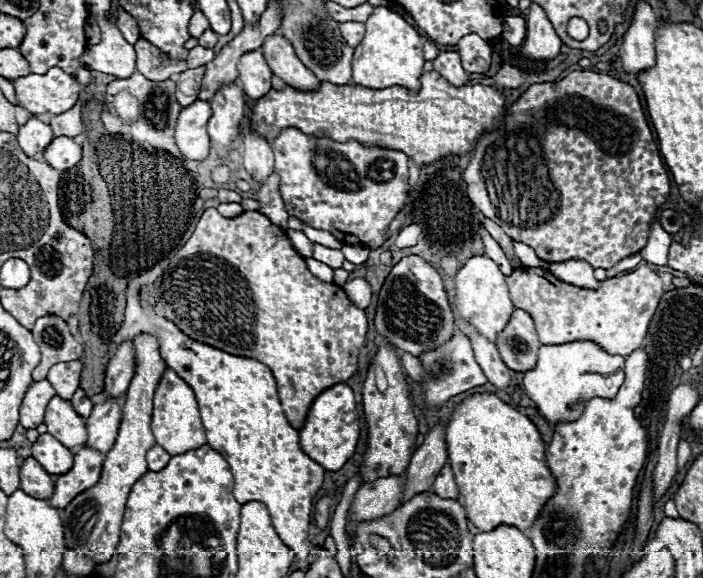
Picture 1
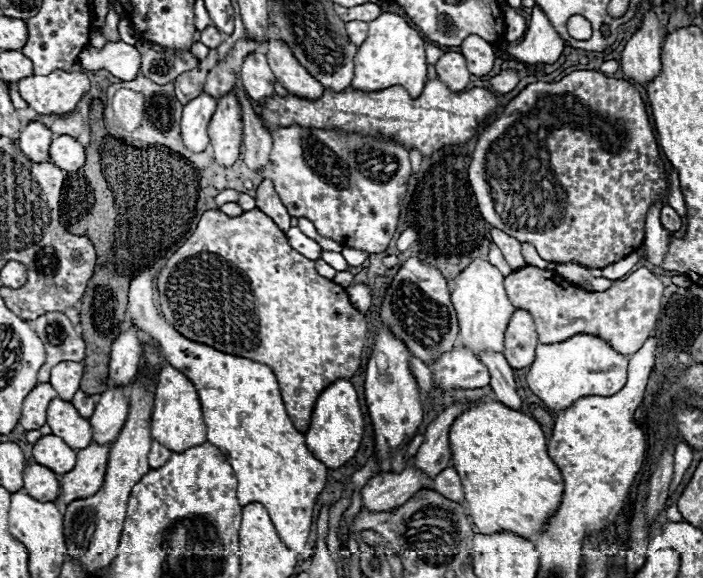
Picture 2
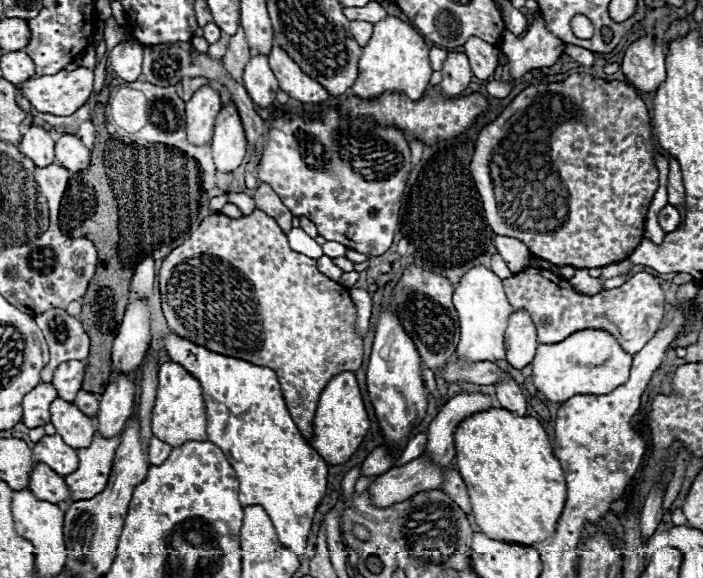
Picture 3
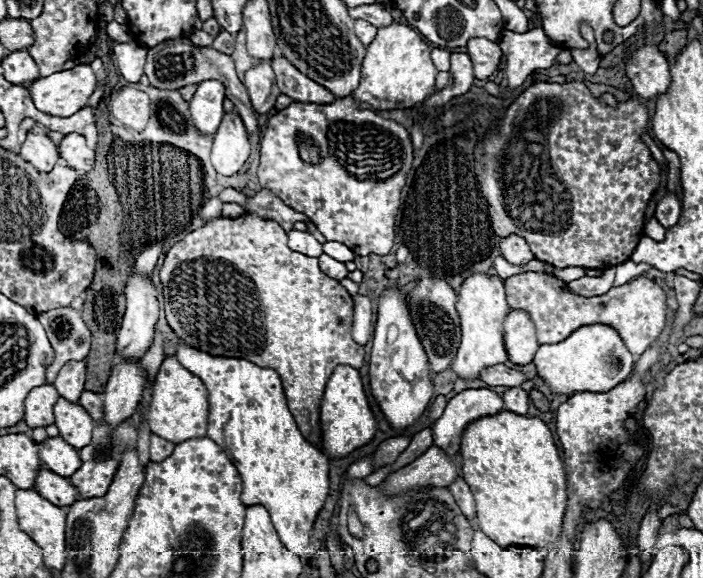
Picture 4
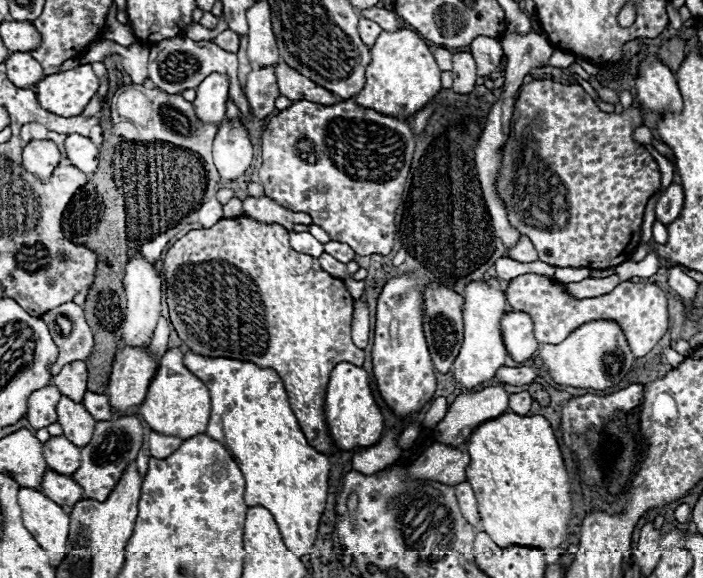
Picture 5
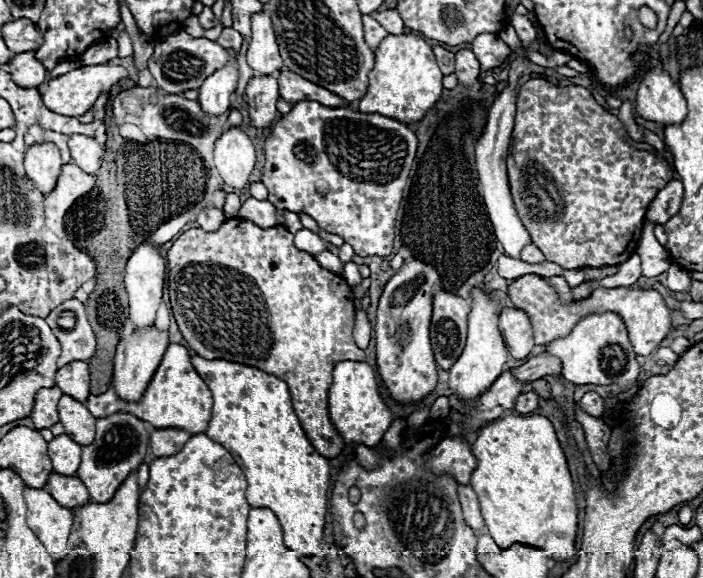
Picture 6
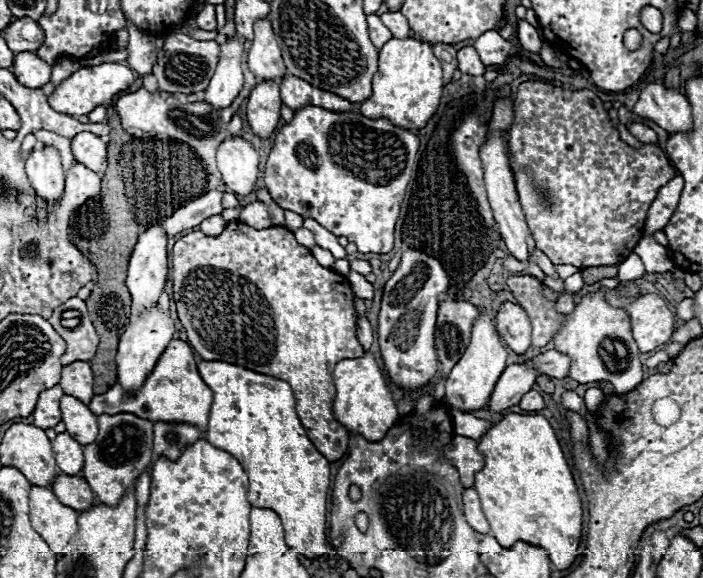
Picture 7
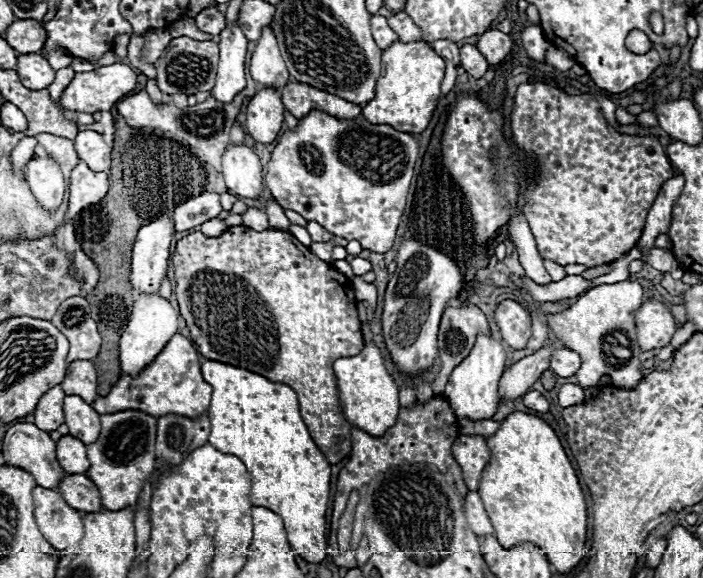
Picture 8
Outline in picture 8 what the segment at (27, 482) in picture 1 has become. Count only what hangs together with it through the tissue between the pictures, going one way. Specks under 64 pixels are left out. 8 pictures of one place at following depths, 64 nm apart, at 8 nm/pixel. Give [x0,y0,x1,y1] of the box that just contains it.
[58,474,104,512]

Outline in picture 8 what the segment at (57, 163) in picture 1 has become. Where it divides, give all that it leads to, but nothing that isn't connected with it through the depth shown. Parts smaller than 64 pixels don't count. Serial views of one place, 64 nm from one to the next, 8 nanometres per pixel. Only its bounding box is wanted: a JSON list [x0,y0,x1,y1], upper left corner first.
[76,130,112,172]

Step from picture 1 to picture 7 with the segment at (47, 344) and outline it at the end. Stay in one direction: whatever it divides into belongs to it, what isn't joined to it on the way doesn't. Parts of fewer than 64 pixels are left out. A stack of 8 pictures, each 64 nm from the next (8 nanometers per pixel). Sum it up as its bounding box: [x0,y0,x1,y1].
[48,298,98,364]

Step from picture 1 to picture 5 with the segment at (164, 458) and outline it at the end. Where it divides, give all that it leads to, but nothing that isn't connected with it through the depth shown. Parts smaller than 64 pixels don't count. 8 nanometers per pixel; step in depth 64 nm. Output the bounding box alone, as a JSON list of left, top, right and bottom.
[150,432,182,458]

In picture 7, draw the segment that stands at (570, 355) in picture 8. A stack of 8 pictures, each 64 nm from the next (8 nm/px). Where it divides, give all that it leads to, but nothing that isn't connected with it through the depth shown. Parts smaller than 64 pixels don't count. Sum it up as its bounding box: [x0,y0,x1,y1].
[534,350,572,378]

